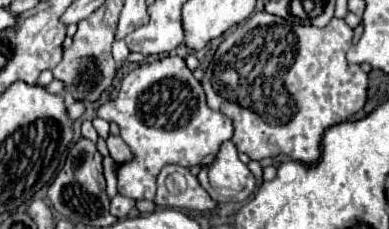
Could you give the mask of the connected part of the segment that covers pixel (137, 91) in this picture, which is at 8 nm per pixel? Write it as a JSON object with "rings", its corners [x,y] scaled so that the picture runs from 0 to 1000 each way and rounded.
{"rings":[[[450,236],[419,245],[388,279],[362,279],[347,306],[337,306],[311,358],[306,419],[296,437],[260,454],[249,507],[275,533],[296,533],[311,559],[311,603],[337,638],[347,672],[342,707],[311,716],[301,742],[306,847],[332,856],[342,873],[393,873],[398,865],[398,786],[419,725],[460,716],[460,725],[491,734],[512,716],[532,672],[558,672],[563,638],[599,594],[599,533],[573,489],[553,489],[532,463],[517,358],[481,297],[476,262]]]}

